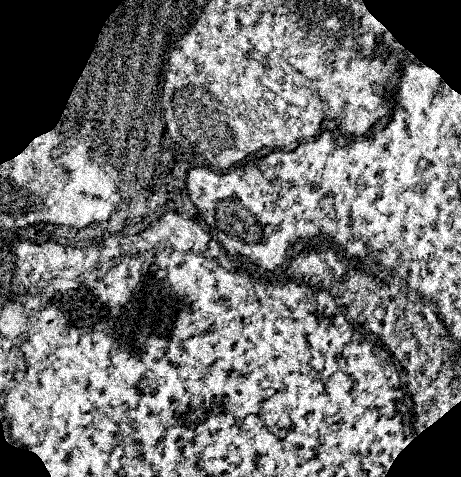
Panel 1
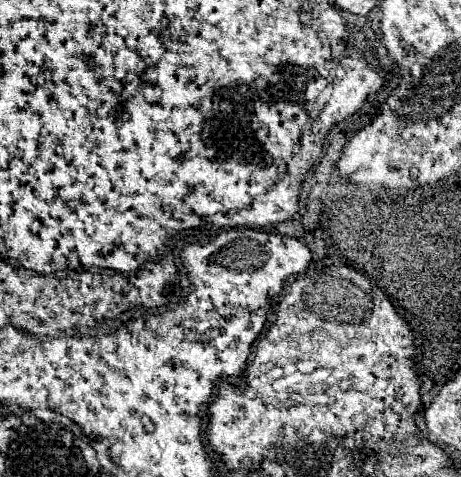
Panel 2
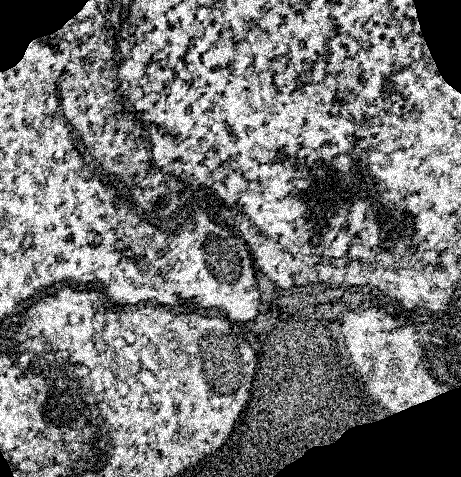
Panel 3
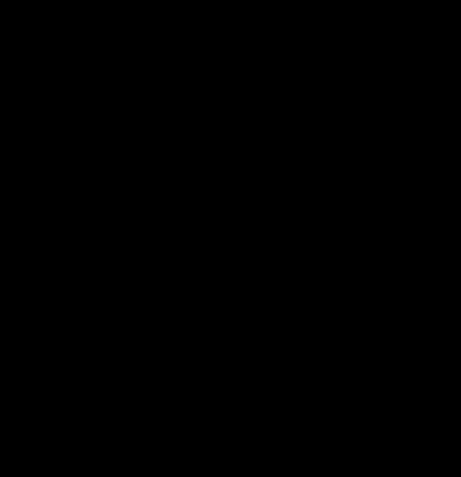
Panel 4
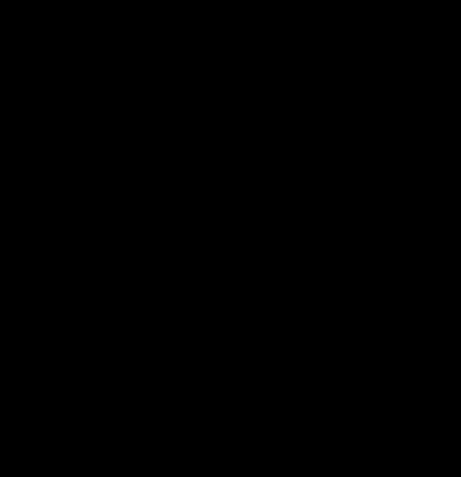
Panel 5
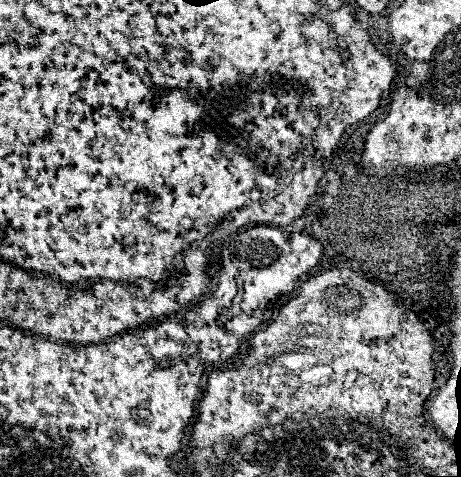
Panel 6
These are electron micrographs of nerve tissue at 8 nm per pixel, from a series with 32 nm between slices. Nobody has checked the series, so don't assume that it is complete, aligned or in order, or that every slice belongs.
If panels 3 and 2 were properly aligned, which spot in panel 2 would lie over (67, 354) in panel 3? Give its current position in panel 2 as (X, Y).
(266, 436)

